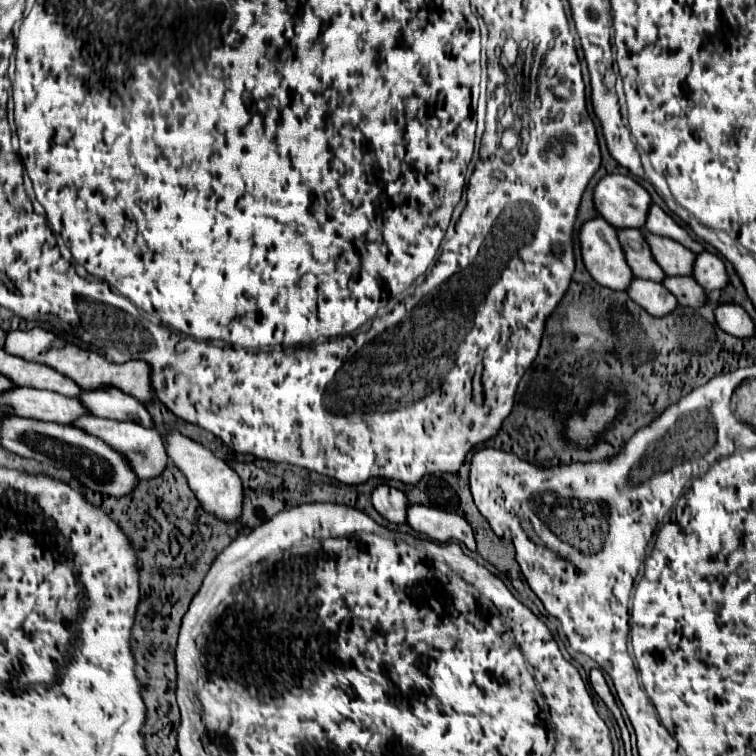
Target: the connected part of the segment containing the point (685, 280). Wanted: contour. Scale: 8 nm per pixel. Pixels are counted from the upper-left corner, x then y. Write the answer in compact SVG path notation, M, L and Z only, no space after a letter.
M666 276L662 280L664 288L672 292L680 306L692 306L698 308L704 304L704 290L692 282L690 276Z

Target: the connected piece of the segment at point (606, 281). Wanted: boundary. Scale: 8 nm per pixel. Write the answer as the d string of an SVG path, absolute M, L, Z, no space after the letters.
M594 216L582 224L578 238L582 260L590 276L612 290L626 290L632 272L618 244L616 228L604 222L602 216Z

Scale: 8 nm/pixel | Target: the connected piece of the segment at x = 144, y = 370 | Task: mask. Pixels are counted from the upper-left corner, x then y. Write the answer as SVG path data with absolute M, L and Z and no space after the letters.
M38 326L32 328L32 330L6 332L4 352L20 356L28 362L46 364L46 366L54 368L56 372L60 372L62 376L72 378L84 390L94 390L94 388L100 388L100 386L114 386L114 388L120 388L124 394L130 394L138 400L150 400L152 398L152 388L150 388L150 378L148 378L150 368L146 366L146 362L128 360L124 364L112 364L112 362L106 362L96 352L88 352L88 350L82 350L74 344L68 344L62 338L58 338L52 332L48 332L44 328L38 328Z

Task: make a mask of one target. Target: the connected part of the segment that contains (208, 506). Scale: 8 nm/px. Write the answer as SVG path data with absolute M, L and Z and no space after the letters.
M168 430L162 436L162 440L164 440L164 446L166 446L168 458L184 472L192 492L196 494L196 498L200 500L204 510L208 510L208 512L216 514L218 518L224 518L224 520L238 518L240 512L242 512L242 482L236 476L236 472L232 472L230 466L224 460L216 458L202 444L182 436L178 430Z

